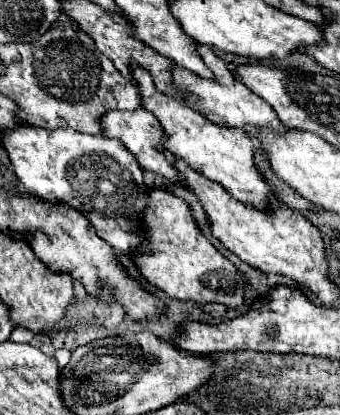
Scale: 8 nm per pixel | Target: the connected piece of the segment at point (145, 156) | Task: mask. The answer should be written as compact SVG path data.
M139 108L139 110L131 110L131 112L127 112L127 110L125 112L119 112L119 110L107 112L103 116L103 128L105 128L105 136L121 140L137 156L139 164L145 170L151 170L151 172L163 176L169 182L185 182L185 178L177 172L177 168L173 168L173 164L165 158L163 138L167 138L167 134L163 134L163 128L159 126L159 120L149 110Z

